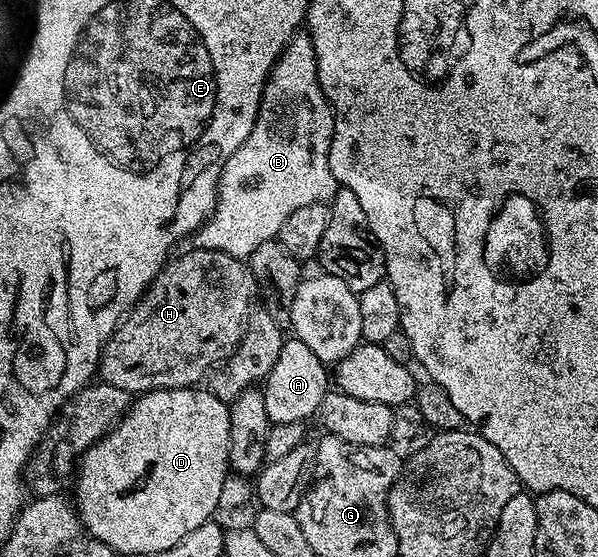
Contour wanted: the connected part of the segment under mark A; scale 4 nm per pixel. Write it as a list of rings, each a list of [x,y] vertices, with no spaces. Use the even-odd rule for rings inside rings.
[[[288,339],[285,340],[282,351],[278,351],[278,359],[268,372],[268,376],[264,378],[262,388],[266,399],[266,415],[270,415],[273,425],[307,422],[308,417],[315,418],[319,414],[322,399],[330,392],[330,369],[325,362],[318,359],[318,355],[314,355],[314,351],[310,351],[310,347],[306,347],[306,343]]]

